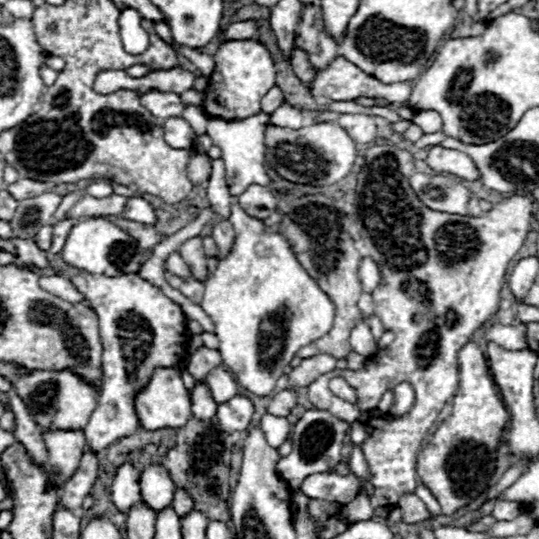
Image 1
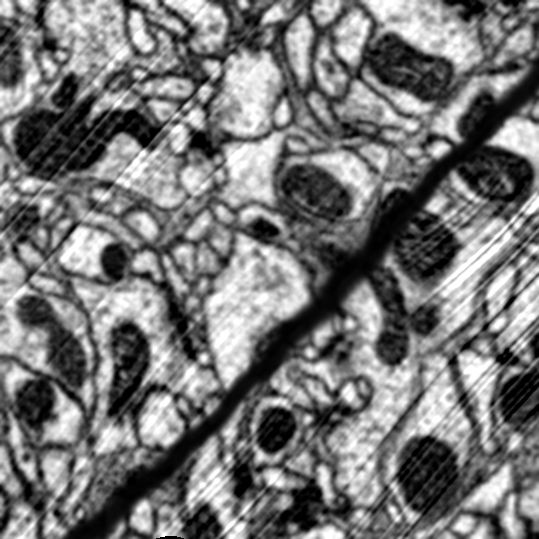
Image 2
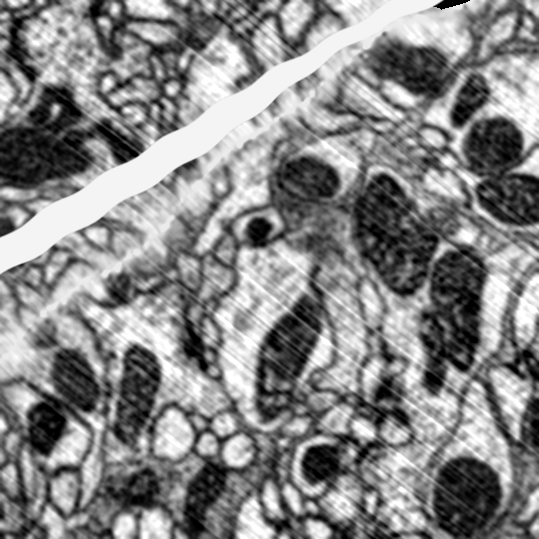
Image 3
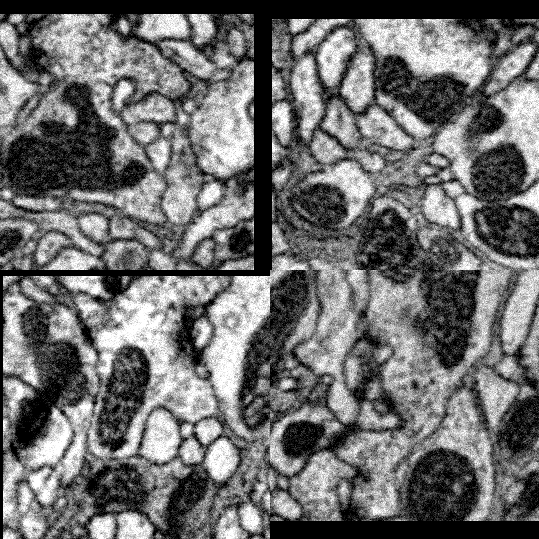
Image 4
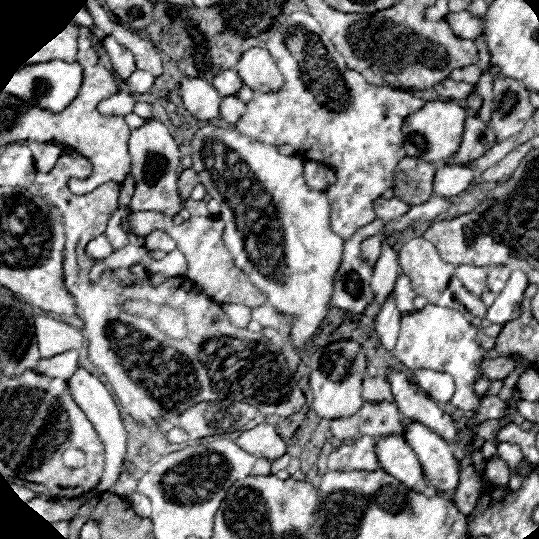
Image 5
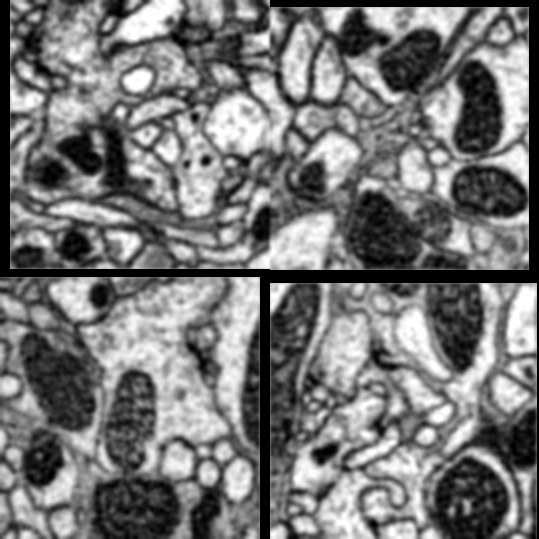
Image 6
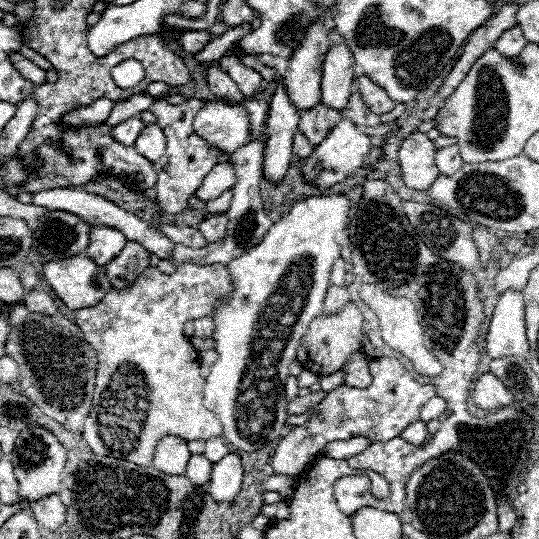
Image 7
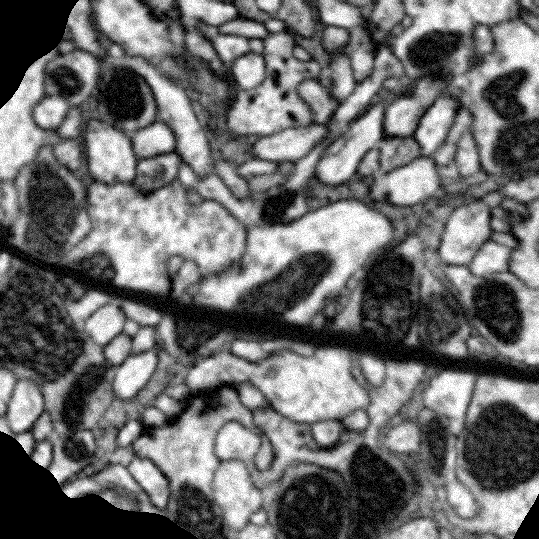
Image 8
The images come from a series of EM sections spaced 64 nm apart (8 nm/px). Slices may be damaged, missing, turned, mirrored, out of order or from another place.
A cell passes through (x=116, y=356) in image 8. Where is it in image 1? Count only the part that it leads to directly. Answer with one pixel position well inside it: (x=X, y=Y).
(x=204, y=407)

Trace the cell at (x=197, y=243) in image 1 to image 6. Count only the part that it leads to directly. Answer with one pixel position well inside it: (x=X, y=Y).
(x=186, y=254)

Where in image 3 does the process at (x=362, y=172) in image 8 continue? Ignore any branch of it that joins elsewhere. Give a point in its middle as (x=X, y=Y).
(x=320, y=120)

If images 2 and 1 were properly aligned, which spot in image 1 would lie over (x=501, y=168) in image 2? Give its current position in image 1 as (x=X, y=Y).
(x=519, y=158)

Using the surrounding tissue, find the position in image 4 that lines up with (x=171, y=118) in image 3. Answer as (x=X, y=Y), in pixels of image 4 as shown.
(x=187, y=138)

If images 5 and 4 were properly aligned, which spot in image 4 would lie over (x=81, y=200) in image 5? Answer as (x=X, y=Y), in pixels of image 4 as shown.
(x=374, y=466)

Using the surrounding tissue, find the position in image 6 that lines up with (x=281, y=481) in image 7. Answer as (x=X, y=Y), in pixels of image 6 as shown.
(x=300, y=493)

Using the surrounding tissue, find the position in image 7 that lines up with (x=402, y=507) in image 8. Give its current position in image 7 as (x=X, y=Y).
(x=522, y=449)

